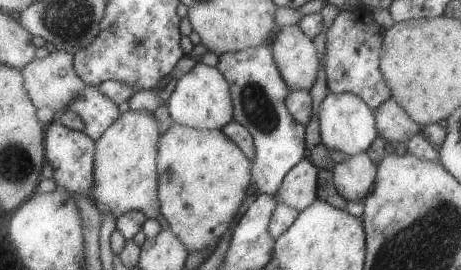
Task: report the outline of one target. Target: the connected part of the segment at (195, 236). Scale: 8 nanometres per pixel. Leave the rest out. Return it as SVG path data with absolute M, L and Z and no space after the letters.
M167 122L162 134L157 160L161 213L170 231L190 251L215 248L222 235L230 229L234 215L238 213L240 203L246 196L246 187L251 183L251 161L246 159L240 148L222 130L191 128L171 122Z

